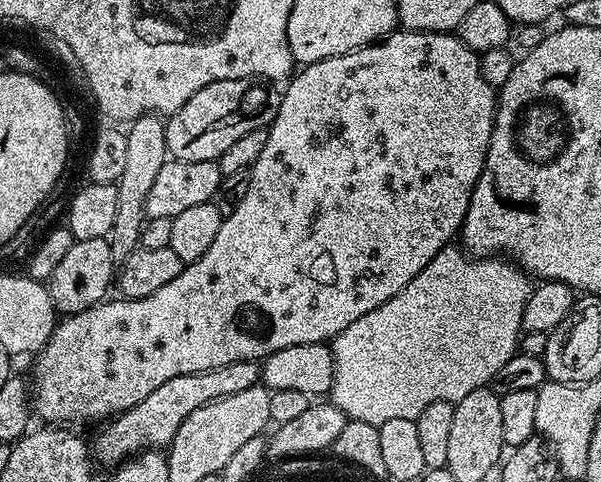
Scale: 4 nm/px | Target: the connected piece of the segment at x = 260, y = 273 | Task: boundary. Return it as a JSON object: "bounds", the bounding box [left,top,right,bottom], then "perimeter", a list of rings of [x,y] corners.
{"bounds":[32,31,498,423],"perimeter":[[[395,31],[391,33],[389,37],[383,37],[382,40],[375,41],[372,45],[366,45],[363,49],[357,49],[356,51],[345,53],[344,55],[333,57],[332,59],[320,59],[311,65],[301,66],[300,71],[295,72],[293,76],[289,78],[288,84],[290,84],[290,86],[284,89],[282,93],[280,111],[276,115],[274,122],[268,127],[270,130],[268,144],[264,146],[264,151],[260,154],[260,159],[256,159],[256,163],[248,171],[250,174],[248,195],[244,195],[244,199],[240,199],[236,211],[232,211],[230,217],[222,218],[220,231],[216,231],[216,239],[212,243],[212,247],[208,247],[208,251],[204,251],[204,255],[200,259],[189,262],[189,264],[180,271],[180,275],[176,275],[176,279],[172,279],[172,283],[167,283],[166,286],[160,287],[160,291],[156,291],[144,299],[140,299],[139,301],[127,301],[125,299],[113,301],[113,299],[107,299],[100,305],[93,305],[90,309],[63,316],[61,320],[55,324],[54,333],[50,337],[50,342],[40,350],[36,357],[38,362],[34,365],[34,385],[32,381],[33,412],[35,414],[39,413],[39,415],[46,420],[43,422],[46,423],[98,421],[101,417],[113,419],[117,417],[118,414],[126,412],[127,409],[136,407],[144,399],[148,399],[148,395],[152,395],[152,391],[156,391],[156,387],[161,387],[163,383],[168,383],[168,379],[176,379],[176,375],[192,375],[193,373],[212,371],[216,367],[224,367],[228,363],[236,363],[237,361],[261,362],[268,355],[272,355],[284,347],[296,347],[300,343],[329,342],[331,339],[337,337],[338,334],[342,333],[344,327],[356,323],[356,319],[360,319],[360,315],[368,315],[368,311],[372,311],[376,307],[380,307],[380,303],[392,299],[392,295],[396,295],[409,281],[416,279],[416,275],[420,275],[420,271],[424,271],[424,267],[428,267],[428,263],[442,248],[455,240],[456,234],[462,228],[462,222],[466,220],[466,212],[471,205],[470,196],[476,187],[476,183],[480,179],[482,168],[484,167],[486,156],[488,155],[488,149],[490,148],[492,127],[494,126],[494,112],[498,110],[498,98],[496,96],[495,86],[488,84],[488,82],[482,78],[479,62],[479,54],[470,50],[453,32],[427,33],[425,31]]]}

